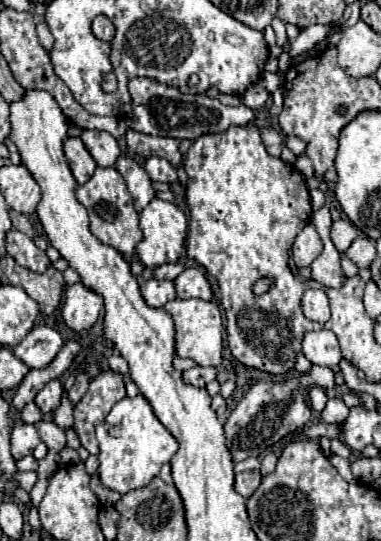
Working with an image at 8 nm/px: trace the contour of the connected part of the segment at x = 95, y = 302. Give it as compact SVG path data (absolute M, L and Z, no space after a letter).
M74 283L64 291L62 317L64 323L74 331L90 329L98 321L102 307L102 297L86 289L82 283Z

